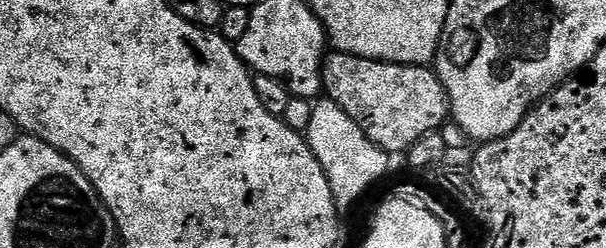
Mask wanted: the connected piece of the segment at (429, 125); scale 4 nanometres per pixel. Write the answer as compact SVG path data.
M336 51L329 54L324 60L324 90L323 94L333 99L341 109L350 113L354 121L389 156L396 157L396 154L406 153L426 133L440 131L443 123L450 119L450 108L448 106L448 94L442 85L442 81L436 76L431 66L402 65L401 63L387 63L377 59L367 59L357 55L349 55L346 51Z

